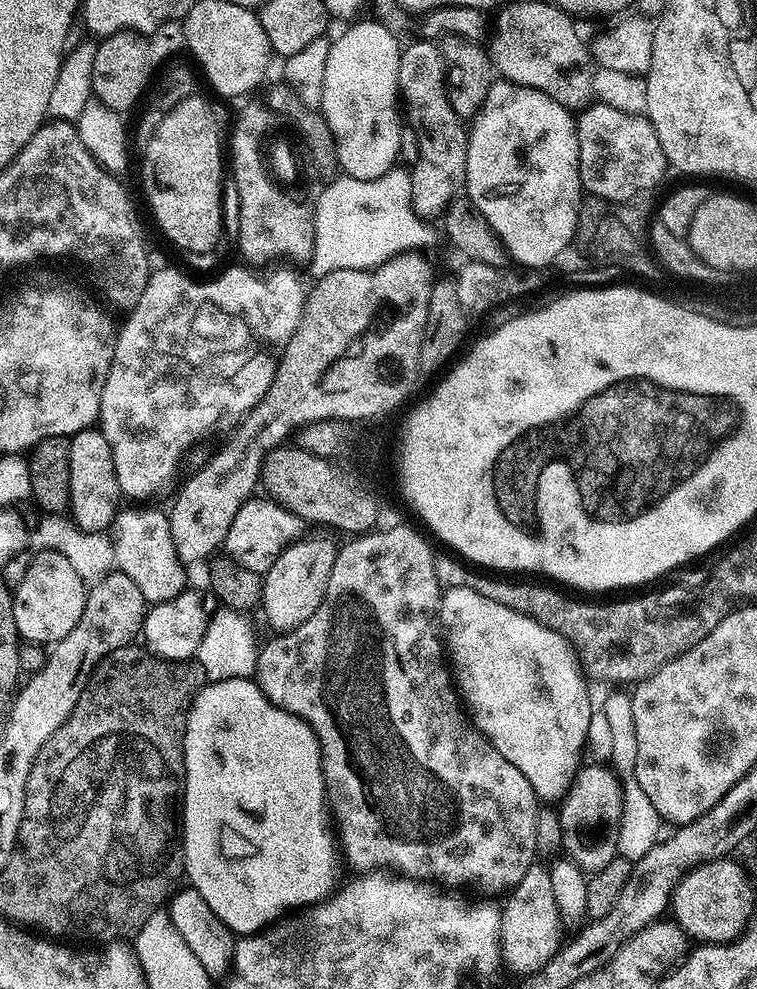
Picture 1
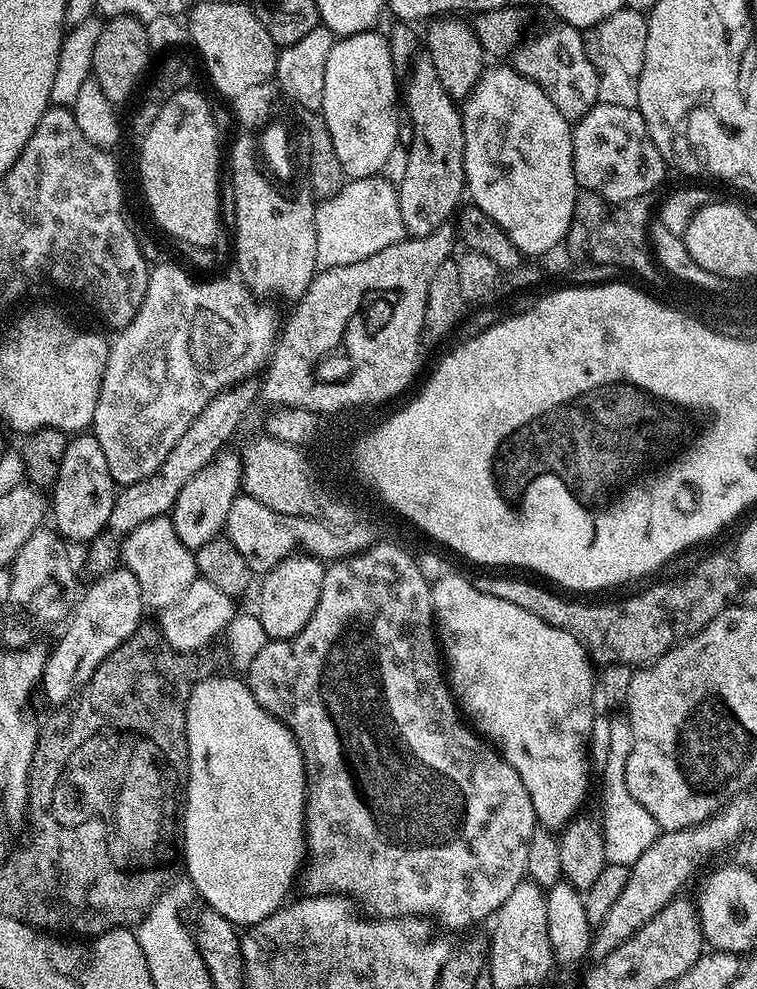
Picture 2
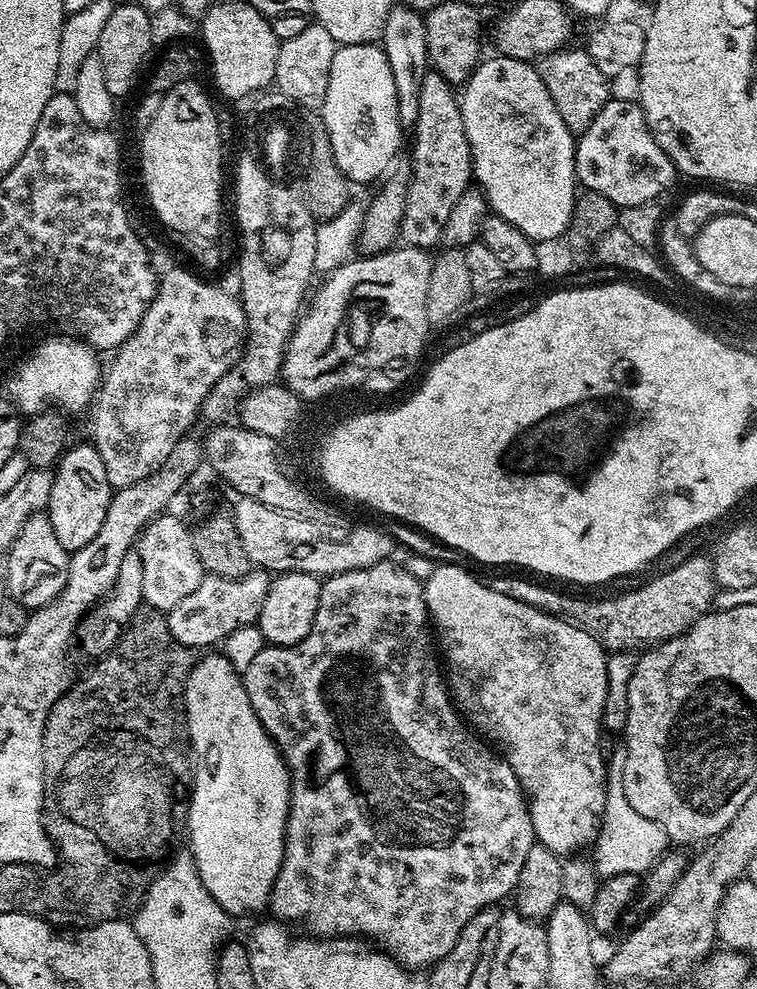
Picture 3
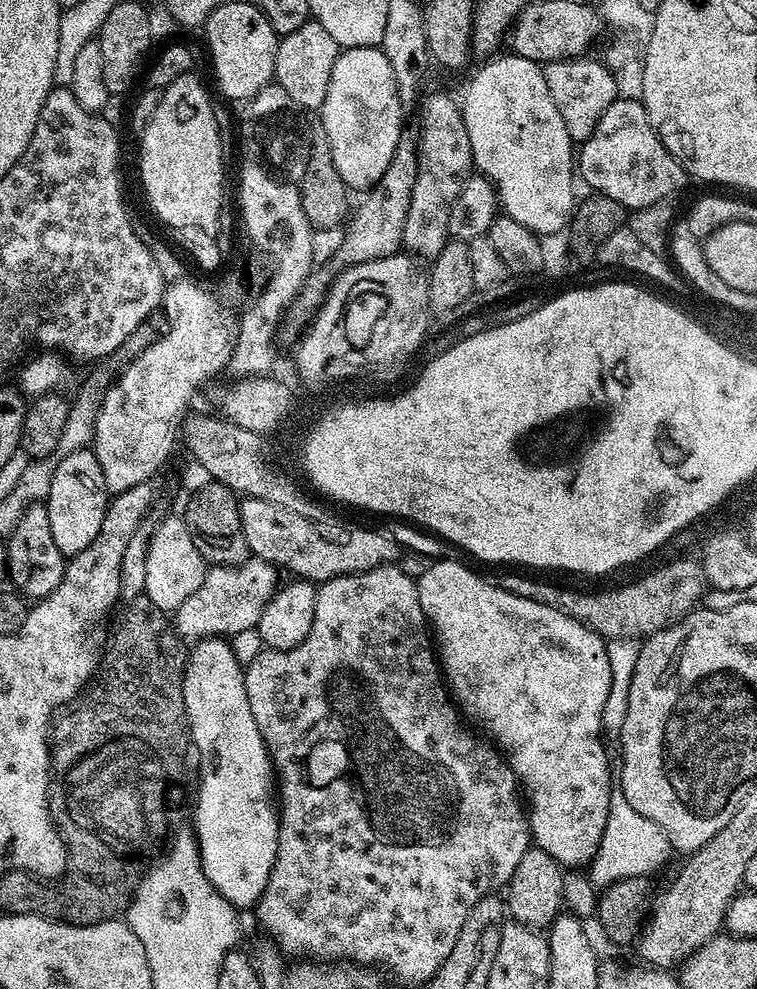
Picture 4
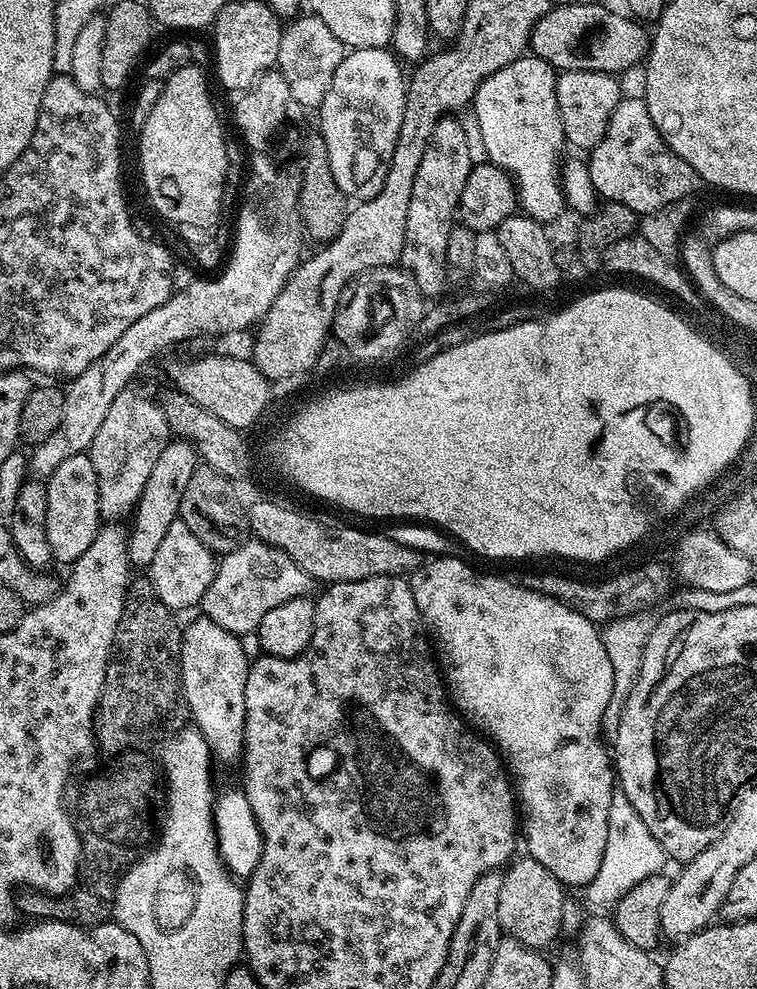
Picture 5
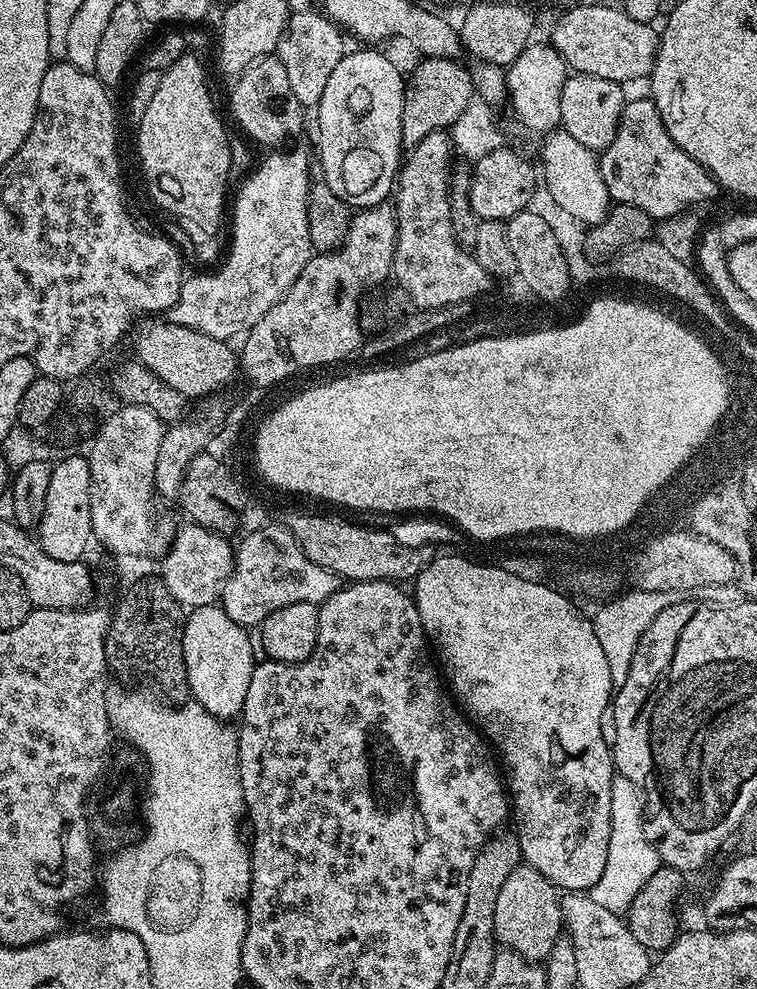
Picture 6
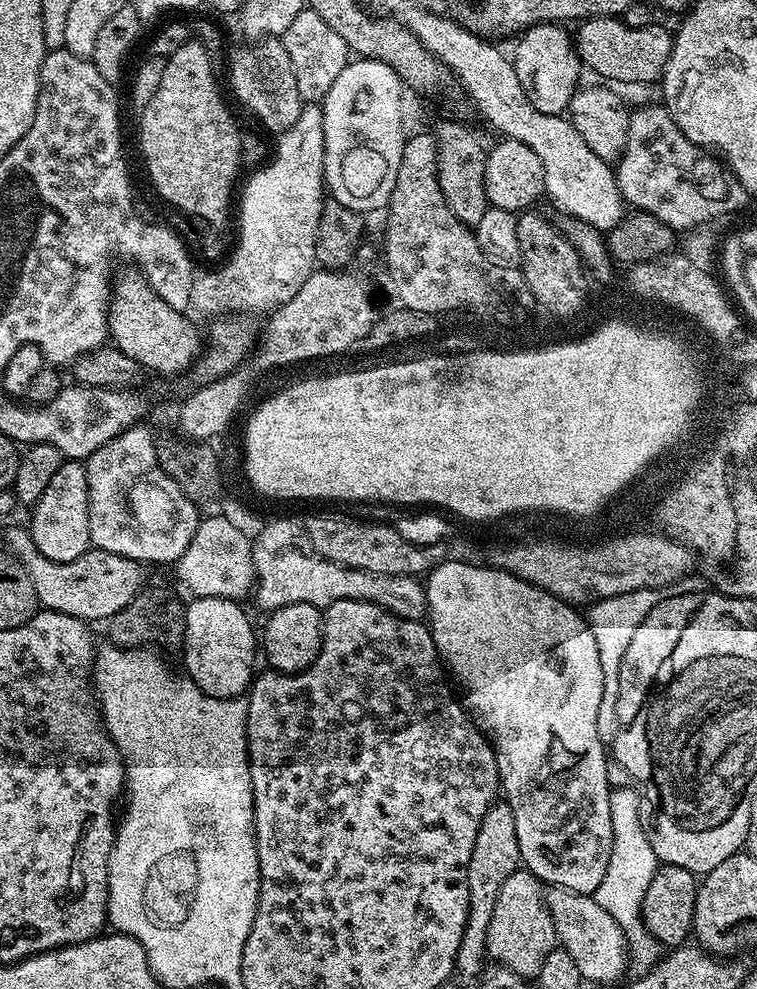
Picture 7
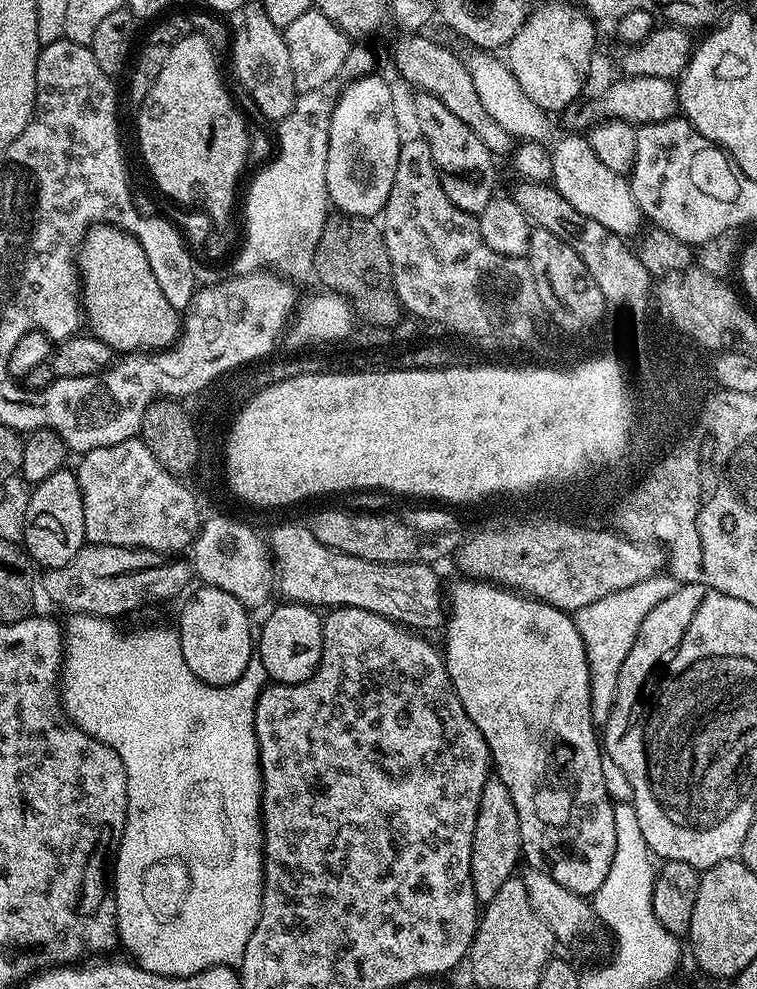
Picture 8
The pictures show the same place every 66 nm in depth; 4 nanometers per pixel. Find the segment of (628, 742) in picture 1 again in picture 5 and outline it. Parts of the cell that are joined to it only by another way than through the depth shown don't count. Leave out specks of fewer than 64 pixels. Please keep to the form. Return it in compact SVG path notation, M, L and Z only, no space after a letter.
M622 791L612 793L610 816L607 819L606 850L598 872L586 886L587 903L591 906L613 907L626 892L642 882L643 878L657 875L666 864L661 844L650 834L641 815Z

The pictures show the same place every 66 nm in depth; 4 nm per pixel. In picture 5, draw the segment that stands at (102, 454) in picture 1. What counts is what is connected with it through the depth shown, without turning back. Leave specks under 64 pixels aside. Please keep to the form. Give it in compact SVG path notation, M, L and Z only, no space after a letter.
M85 453L58 464L58 468L46 477L46 538L50 542L53 561L61 560L64 566L82 558L90 542L99 534L102 517L98 506L98 474L94 474L94 462Z

